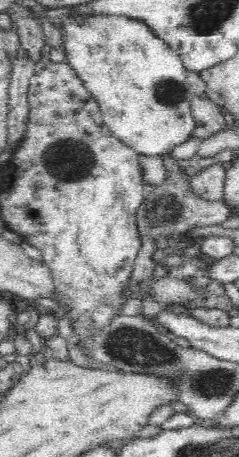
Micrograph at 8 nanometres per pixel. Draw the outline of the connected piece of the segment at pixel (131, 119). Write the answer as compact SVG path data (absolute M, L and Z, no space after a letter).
M89 18L82 22L69 22L69 25L65 26L64 44L65 48L62 50L63 55L72 62L73 67L77 69L77 73L80 74L81 79L85 81L87 89L95 95L105 124L109 127L109 130L119 140L123 141L129 148L135 150L140 155L146 157L165 157L167 154L171 154L179 144L185 144L189 138L193 138L195 130L197 130L197 121L193 116L192 102L196 94L193 87L187 81L187 69L181 60L181 57L169 49L164 41L155 38L155 35L151 33L148 26L142 24L142 22L131 21L129 18Z

